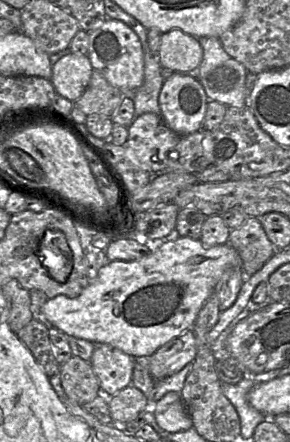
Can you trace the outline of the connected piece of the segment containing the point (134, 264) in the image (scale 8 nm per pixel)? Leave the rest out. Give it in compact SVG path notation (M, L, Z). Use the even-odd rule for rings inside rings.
M174 235L155 244L152 252L136 261L111 261L98 271L97 278L76 298L58 295L48 299L40 316L49 326L68 336L107 344L118 348L133 358L149 357L160 347L192 328L198 313L224 272L230 267L241 267L238 252L229 244L204 247L199 239Z

